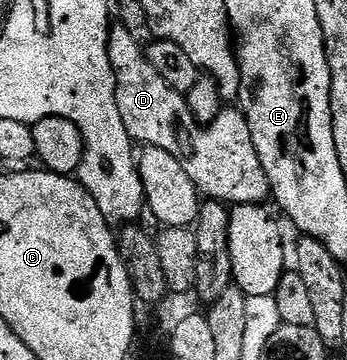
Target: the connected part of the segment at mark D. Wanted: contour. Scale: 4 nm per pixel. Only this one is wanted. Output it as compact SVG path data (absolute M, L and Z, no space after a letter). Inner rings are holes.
M122 24L111 26L109 35L109 63L113 67L117 81L117 104L124 120L124 129L128 129L131 140L135 144L164 149L172 153L184 165L184 173L192 177L199 192L207 200L237 205L240 203L265 204L271 198L270 182L264 173L264 165L260 165L260 157L256 153L256 145L252 141L252 129L246 120L245 110L230 111L224 109L220 117L209 125L197 123L194 114L188 109L186 96L183 92L172 89L168 81L152 65L149 54L142 51L143 44Z

